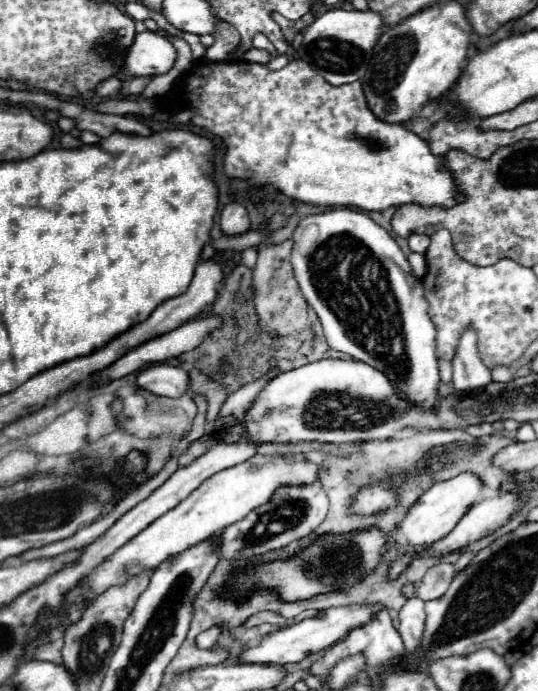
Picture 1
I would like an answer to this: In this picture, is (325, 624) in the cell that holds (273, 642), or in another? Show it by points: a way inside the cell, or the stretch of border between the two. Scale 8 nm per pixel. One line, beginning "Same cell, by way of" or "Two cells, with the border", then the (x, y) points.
Same cell, by way of (299, 634)

